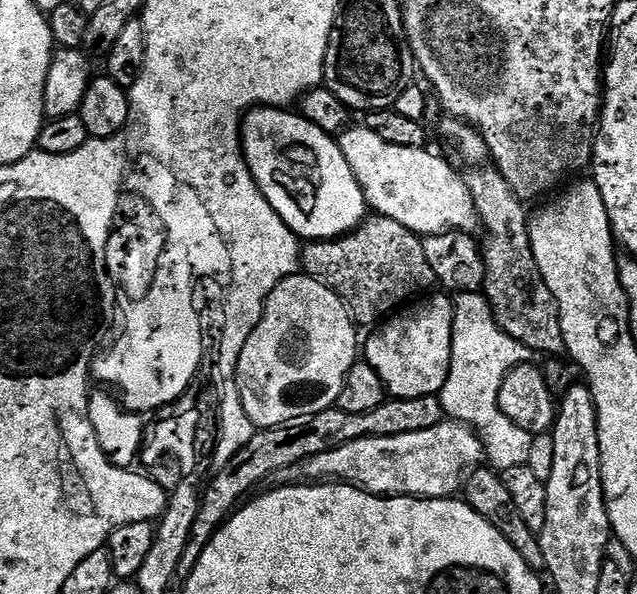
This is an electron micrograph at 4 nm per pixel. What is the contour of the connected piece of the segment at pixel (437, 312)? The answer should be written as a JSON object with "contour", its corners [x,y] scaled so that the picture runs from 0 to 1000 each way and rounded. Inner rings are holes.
{"contour":[[[677,493],[664,515],[633,520],[631,535],[619,532],[601,540],[576,576],[573,571],[573,608],[593,623],[597,640],[619,670],[686,665],[700,643],[710,599],[713,512],[705,493],[689,493]]]}

